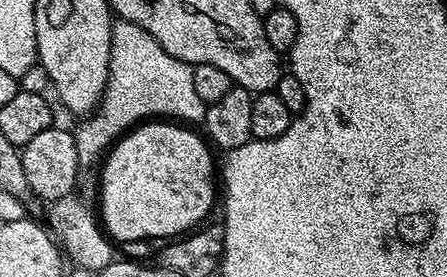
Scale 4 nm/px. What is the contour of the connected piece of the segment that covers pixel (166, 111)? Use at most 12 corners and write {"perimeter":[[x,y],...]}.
{"perimeter":[[117,19],[95,114],[79,164],[143,120],[201,123],[192,70]]}

